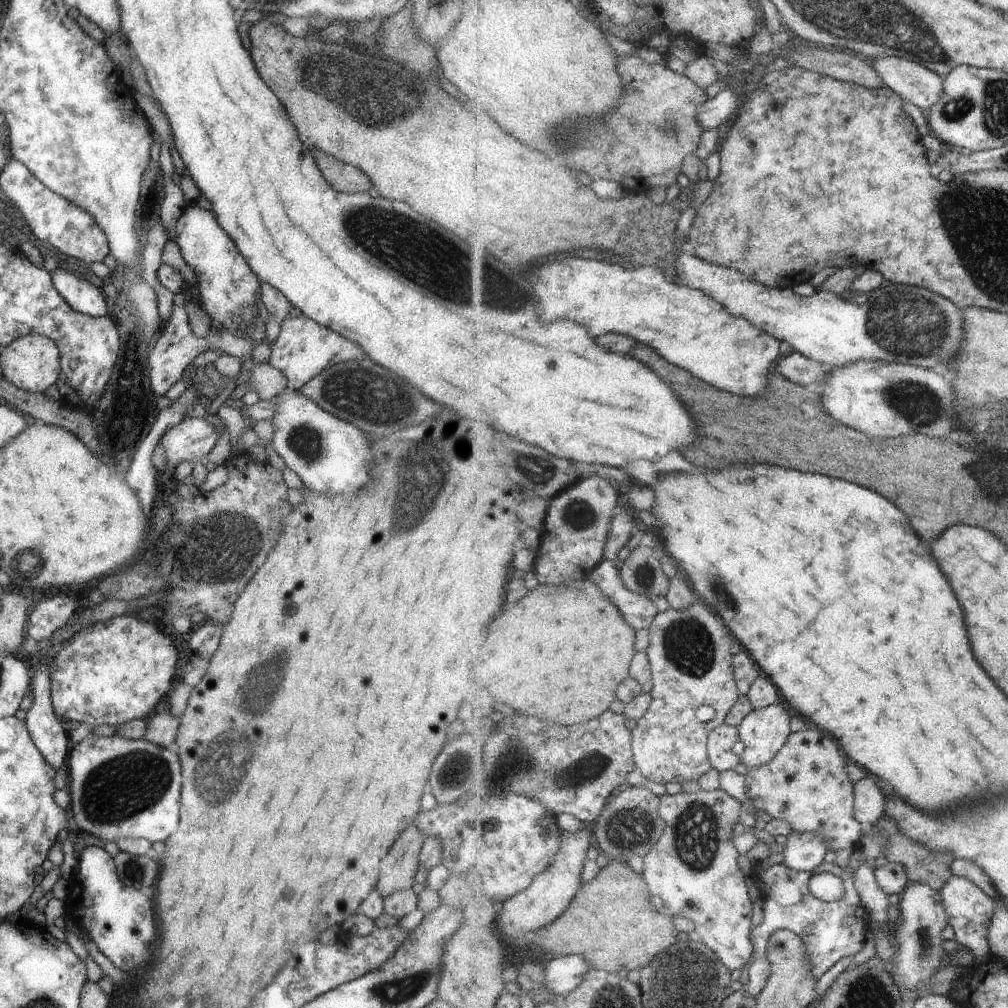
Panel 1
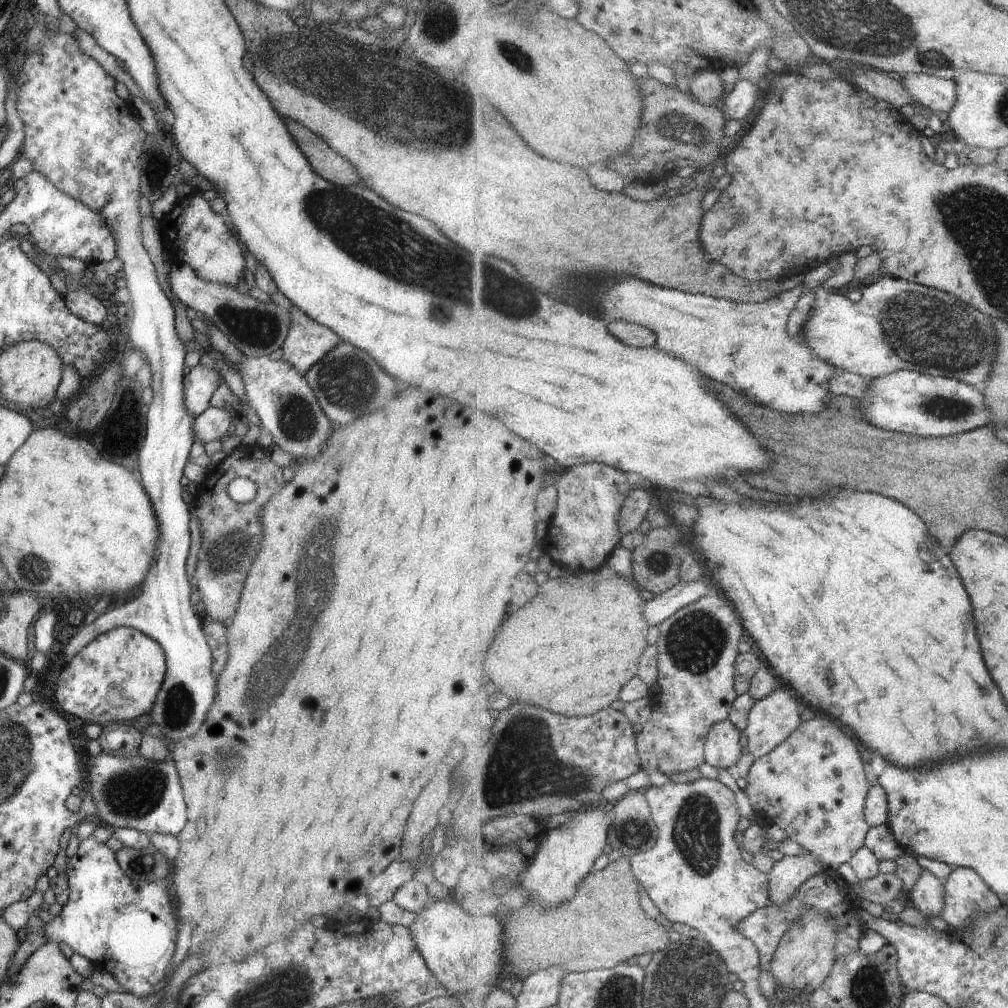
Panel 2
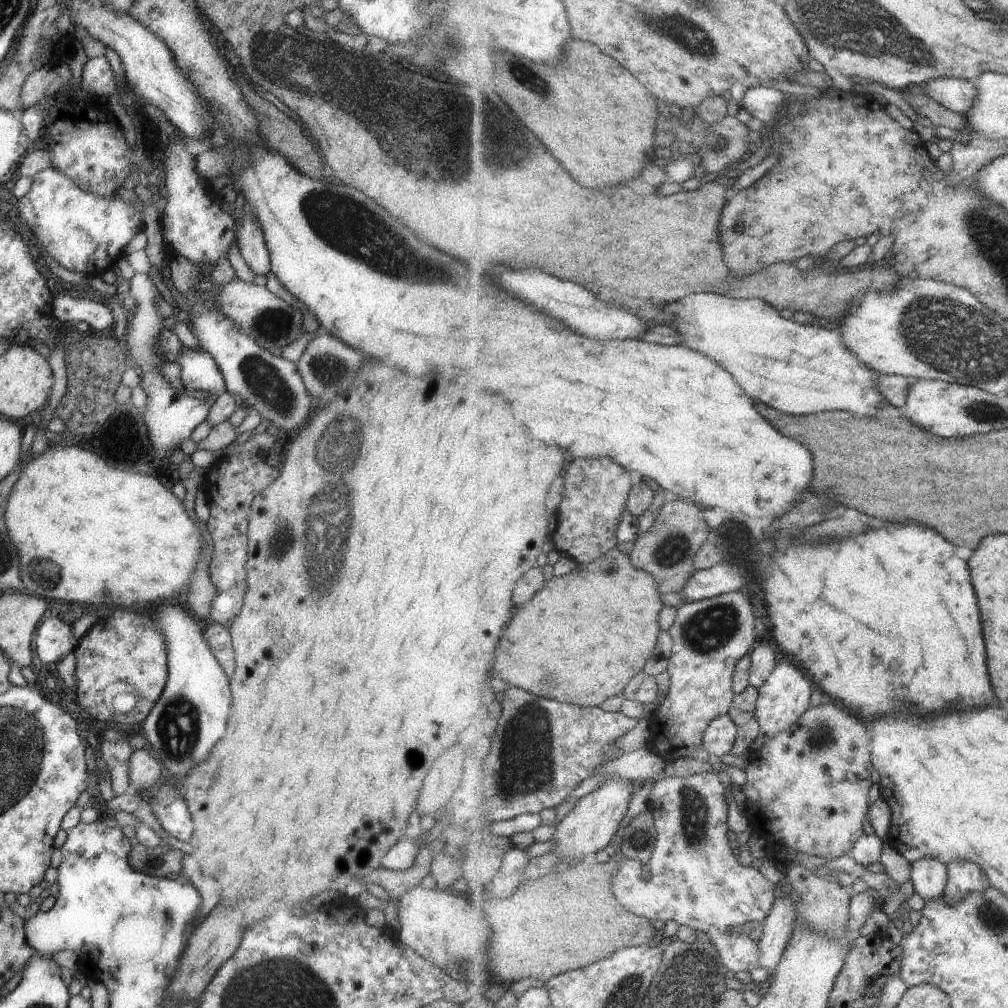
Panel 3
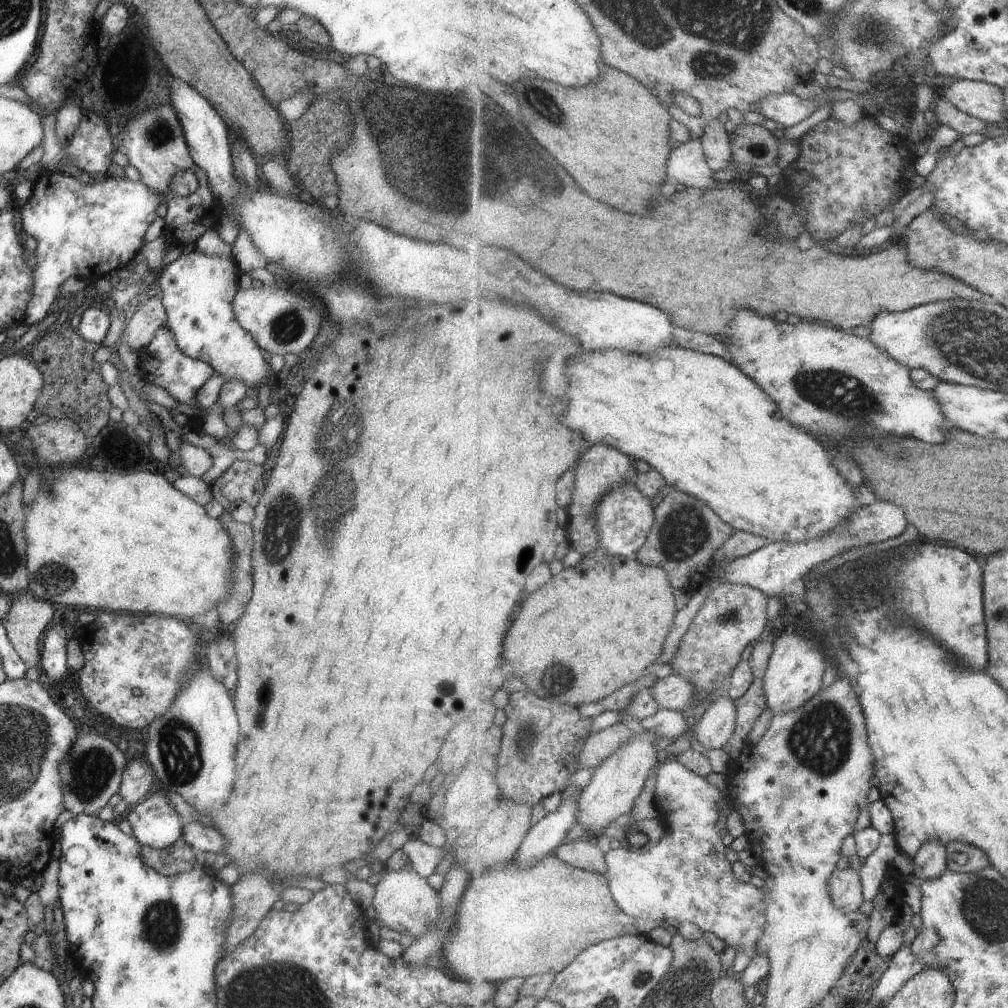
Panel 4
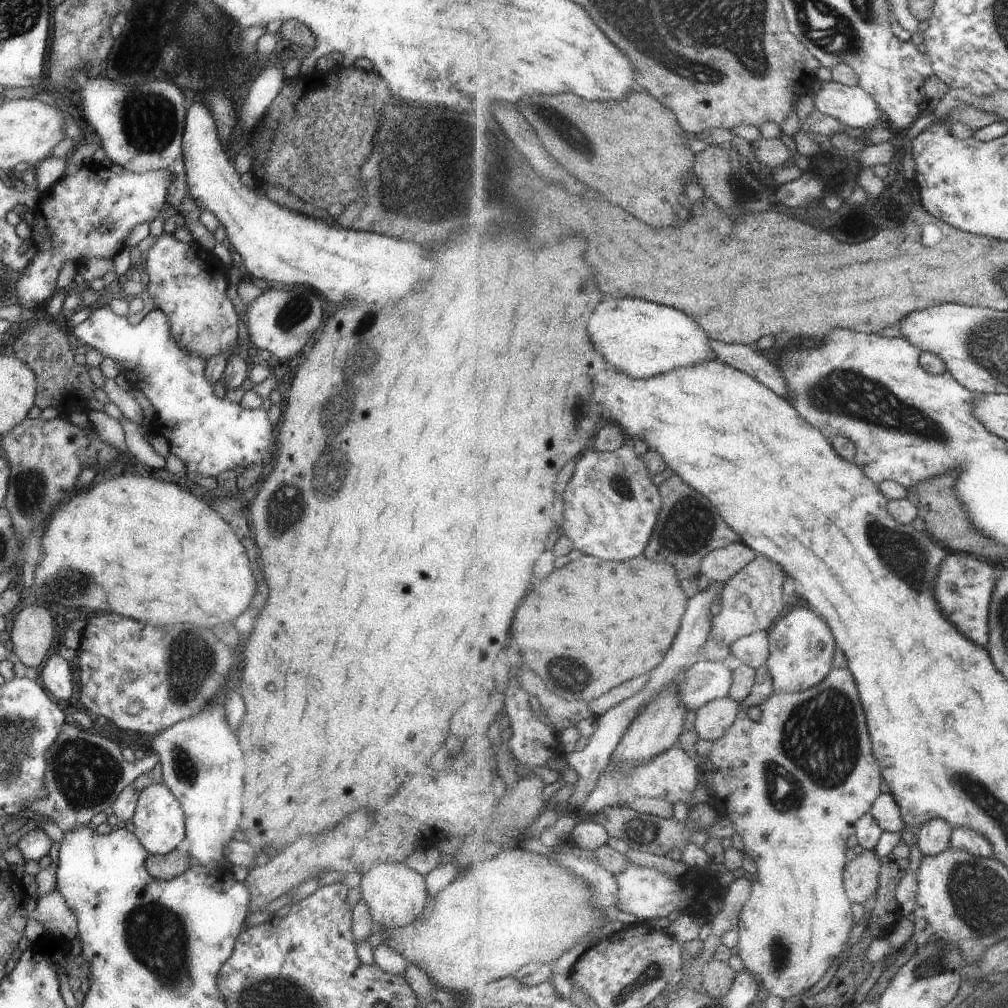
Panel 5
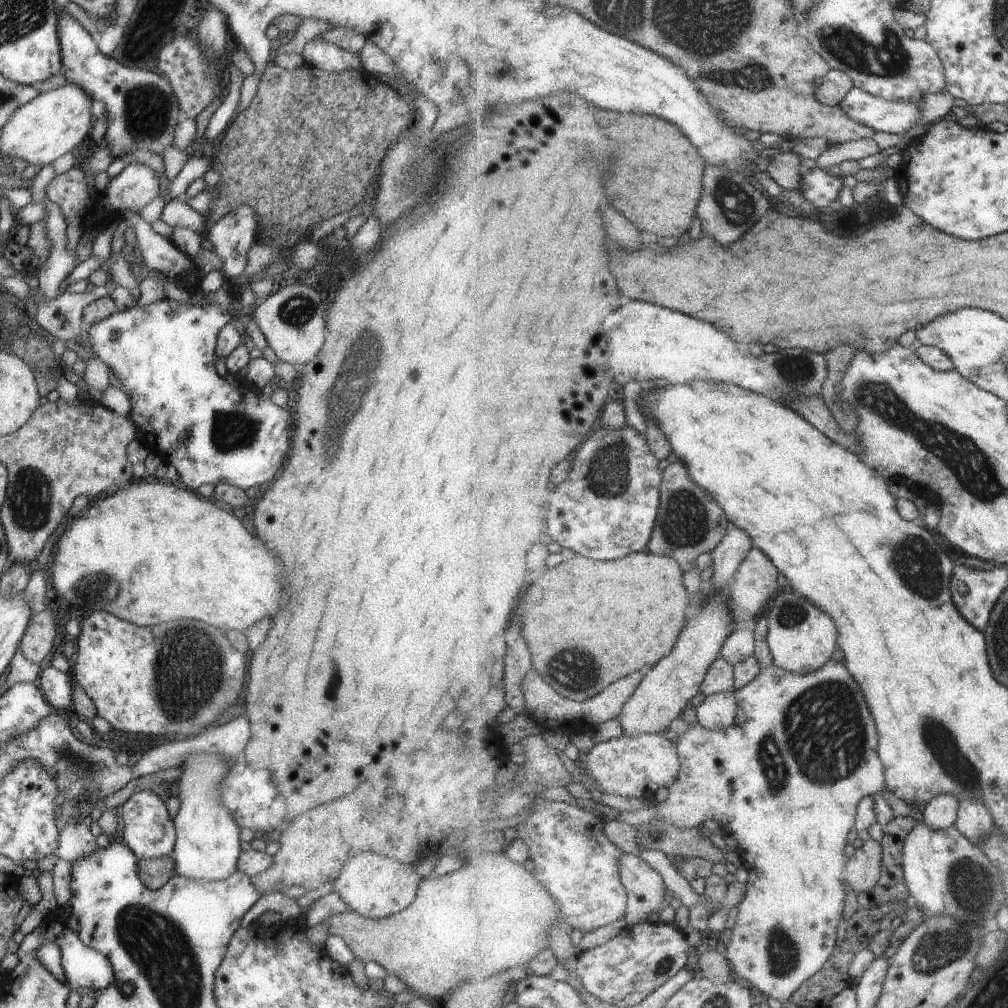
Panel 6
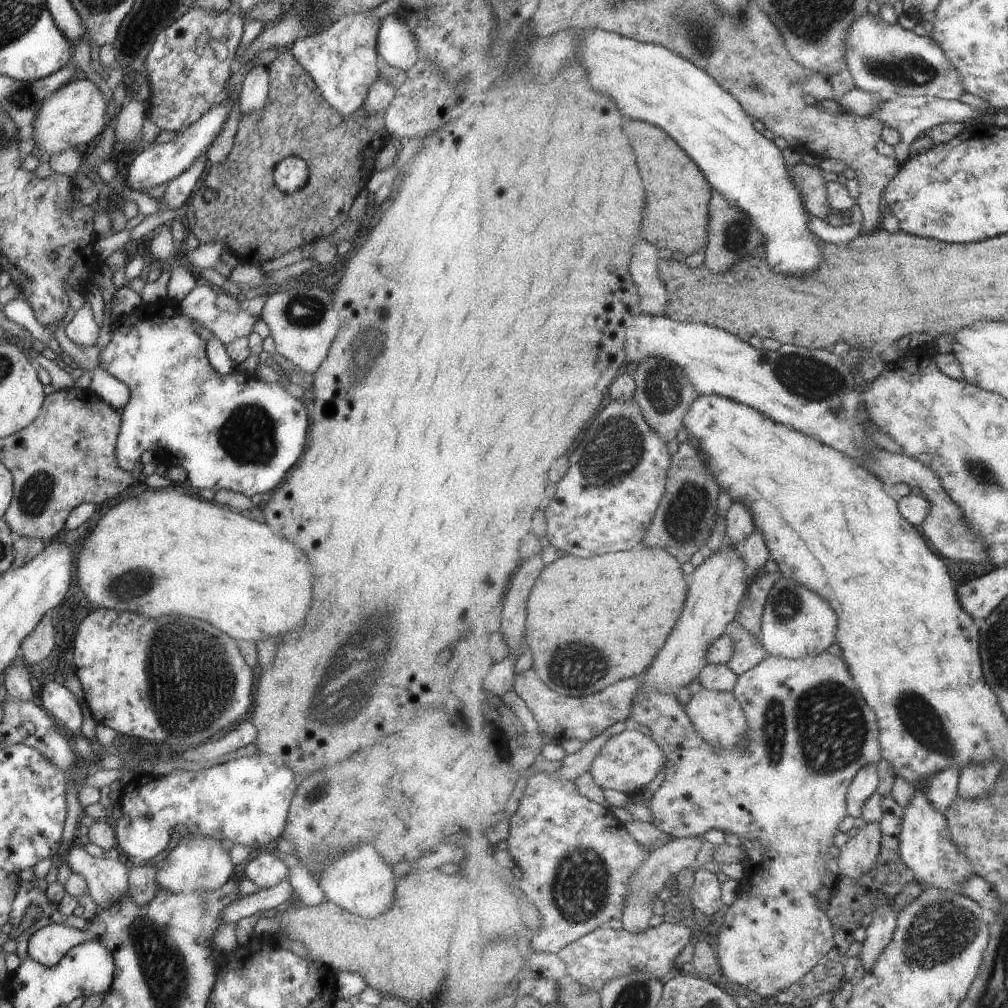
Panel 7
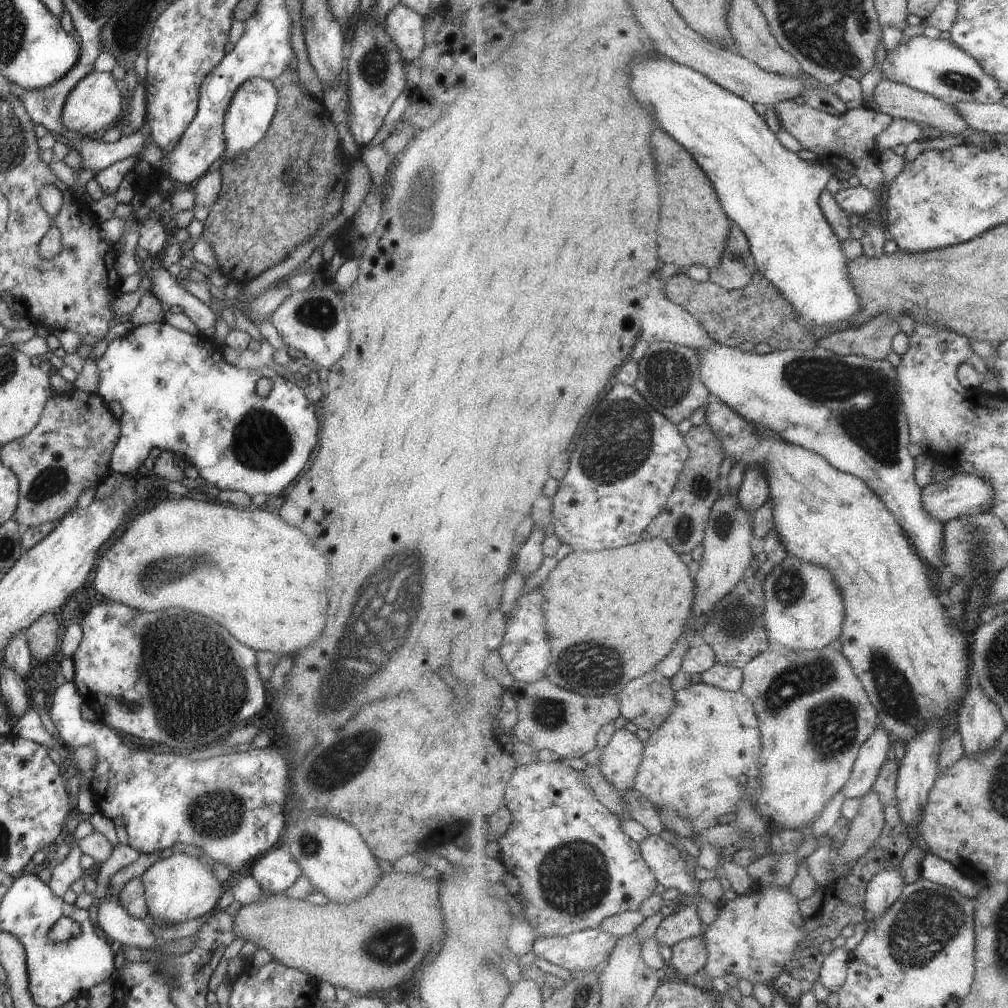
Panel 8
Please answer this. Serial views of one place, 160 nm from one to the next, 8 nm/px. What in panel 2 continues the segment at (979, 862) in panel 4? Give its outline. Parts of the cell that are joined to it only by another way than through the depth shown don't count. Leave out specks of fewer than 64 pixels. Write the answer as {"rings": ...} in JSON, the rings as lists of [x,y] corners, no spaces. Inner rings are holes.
{"rings":[[[956,867],[945,879],[946,902],[940,918],[942,918],[951,929],[965,929],[976,919],[980,913],[994,913],[1003,906],[1001,899],[994,890],[975,872],[972,868]]]}

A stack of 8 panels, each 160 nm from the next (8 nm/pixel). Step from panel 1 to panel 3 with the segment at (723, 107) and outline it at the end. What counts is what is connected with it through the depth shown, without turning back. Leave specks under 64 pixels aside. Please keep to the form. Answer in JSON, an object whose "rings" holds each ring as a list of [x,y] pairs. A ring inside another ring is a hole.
{"rings":[[[751,87],[745,91],[742,98],[742,108],[753,118],[758,118],[763,123],[771,122],[781,110],[783,102],[788,95],[773,87]]]}

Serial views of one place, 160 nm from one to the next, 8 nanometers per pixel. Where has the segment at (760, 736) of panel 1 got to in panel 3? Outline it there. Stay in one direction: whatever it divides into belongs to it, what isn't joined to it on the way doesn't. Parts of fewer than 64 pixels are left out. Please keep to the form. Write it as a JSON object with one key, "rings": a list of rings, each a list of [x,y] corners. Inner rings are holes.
{"rings":[[[789,657],[778,661],[777,668],[771,673],[759,692],[756,717],[760,724],[763,744],[793,726],[816,703],[815,698],[818,696],[818,690],[809,680],[809,676],[805,676],[803,668],[799,668],[795,664],[795,660]]]}

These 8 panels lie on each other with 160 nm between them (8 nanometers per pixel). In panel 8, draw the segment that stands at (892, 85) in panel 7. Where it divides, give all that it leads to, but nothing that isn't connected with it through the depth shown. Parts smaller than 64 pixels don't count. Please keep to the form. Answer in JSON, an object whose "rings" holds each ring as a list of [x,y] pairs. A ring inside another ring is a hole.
{"rings":[[[923,35],[903,37],[896,49],[884,55],[891,64],[890,79],[912,89],[926,92],[954,105],[958,102],[998,103],[1005,92],[983,67],[949,39],[932,39]]]}

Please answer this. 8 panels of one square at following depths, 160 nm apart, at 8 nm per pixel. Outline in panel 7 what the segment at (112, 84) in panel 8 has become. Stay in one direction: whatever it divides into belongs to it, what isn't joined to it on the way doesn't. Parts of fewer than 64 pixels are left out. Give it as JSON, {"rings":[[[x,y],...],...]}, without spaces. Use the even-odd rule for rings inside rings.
{"rings":[[[86,78],[69,80],[40,102],[39,110],[30,122],[34,146],[51,156],[69,147],[75,148],[77,144],[87,144],[101,132],[107,121],[105,107],[101,92],[93,82]]]}

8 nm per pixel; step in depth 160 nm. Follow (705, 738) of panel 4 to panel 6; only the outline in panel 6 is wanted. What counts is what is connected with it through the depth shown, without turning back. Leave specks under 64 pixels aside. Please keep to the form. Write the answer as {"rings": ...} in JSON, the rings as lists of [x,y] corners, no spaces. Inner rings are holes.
{"rings":[[[725,691],[705,698],[697,706],[698,721],[702,727],[712,731],[721,731],[735,724],[739,710],[737,694]]]}

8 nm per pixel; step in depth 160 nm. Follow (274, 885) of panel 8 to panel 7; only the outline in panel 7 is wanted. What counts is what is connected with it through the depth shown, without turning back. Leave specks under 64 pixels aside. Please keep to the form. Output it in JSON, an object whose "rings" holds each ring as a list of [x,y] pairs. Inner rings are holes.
{"rings":[[[262,849],[239,868],[240,877],[250,880],[259,889],[276,885],[288,875],[283,861],[269,854],[268,849]]]}

